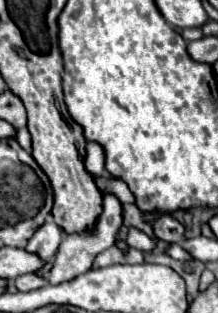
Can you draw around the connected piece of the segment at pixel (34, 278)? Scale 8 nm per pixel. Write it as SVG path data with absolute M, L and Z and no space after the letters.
M26 273L26 275L20 275L20 277L16 279L16 287L18 287L18 291L34 291L34 289L44 287L46 283L48 283L46 277L36 275L36 273Z

